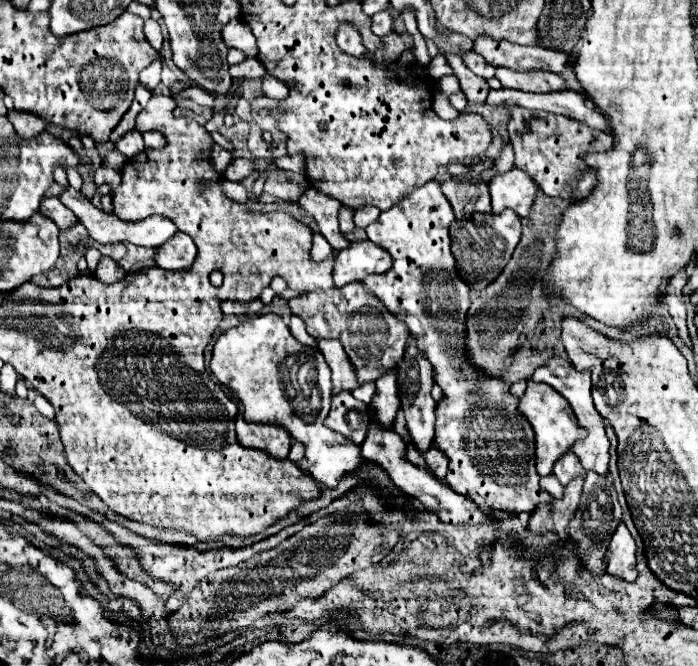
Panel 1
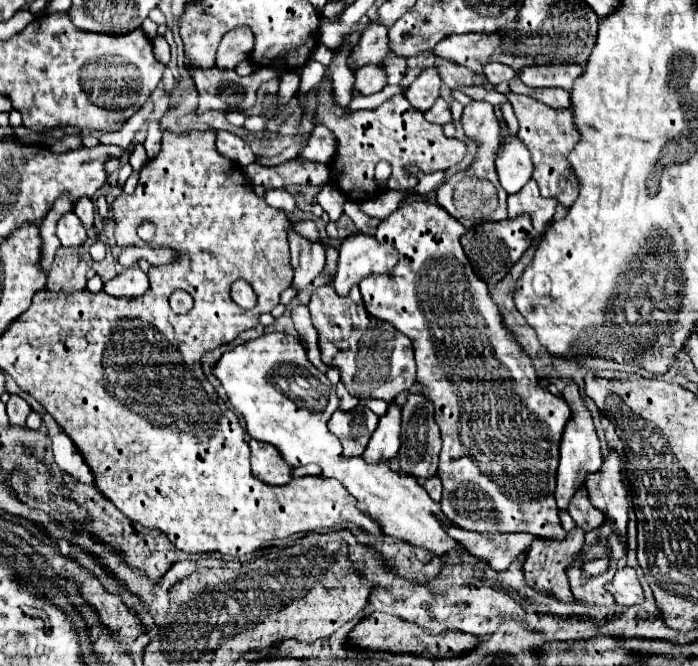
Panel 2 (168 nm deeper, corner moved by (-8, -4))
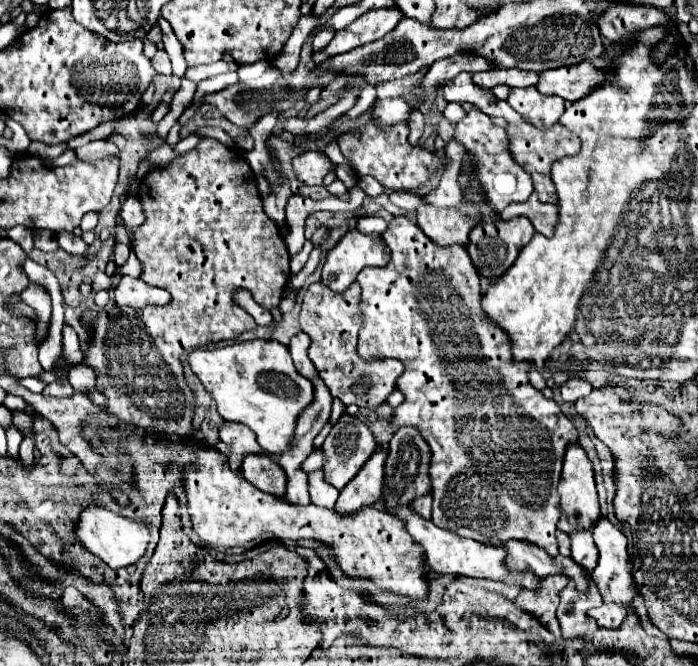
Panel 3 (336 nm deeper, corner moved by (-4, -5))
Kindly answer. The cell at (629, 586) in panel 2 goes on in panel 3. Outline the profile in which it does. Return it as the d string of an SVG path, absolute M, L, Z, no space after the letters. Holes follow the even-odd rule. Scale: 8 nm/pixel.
M607 603L601 605L599 609L595 609L595 613L591 613L593 619L597 621L599 627L605 629L619 629L623 619L627 617L627 609L623 605L615 605L615 603Z

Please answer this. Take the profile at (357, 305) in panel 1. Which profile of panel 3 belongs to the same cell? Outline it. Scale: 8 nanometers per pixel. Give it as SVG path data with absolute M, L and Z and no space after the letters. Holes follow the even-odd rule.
M323 283L309 285L303 307L299 315L301 331L309 335L309 359L315 365L319 377L325 381L327 389L333 397L341 399L341 403L351 405L355 403L361 409L375 409L379 407L389 393L395 389L397 377L403 373L403 363L395 359L381 359L381 361L363 361L357 355L357 333L363 325L363 315L359 313L359 285L353 283L347 291L335 293L327 289Z

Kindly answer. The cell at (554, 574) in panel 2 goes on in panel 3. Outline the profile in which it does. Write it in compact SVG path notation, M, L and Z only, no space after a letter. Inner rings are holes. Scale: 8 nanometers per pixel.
M563 575L545 577L545 579L541 579L539 589L535 589L535 591L521 589L519 597L515 599L515 605L517 605L517 609L535 617L555 637L561 637L561 627L555 617L555 611L559 605L559 593L565 589L567 583L569 583L569 579Z

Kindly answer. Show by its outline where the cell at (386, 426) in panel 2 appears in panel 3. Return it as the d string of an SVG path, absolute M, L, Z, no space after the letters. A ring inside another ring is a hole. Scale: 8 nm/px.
M377 449L371 459L363 465L363 469L349 481L349 485L341 491L335 511L339 515L359 513L363 507L371 507L381 497L383 487L383 465L387 459L385 449Z

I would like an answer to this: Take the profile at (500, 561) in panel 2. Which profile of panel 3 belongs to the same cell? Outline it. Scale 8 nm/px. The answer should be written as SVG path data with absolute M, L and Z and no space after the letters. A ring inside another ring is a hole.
M509 541L503 547L507 547L507 565L511 569L531 569L539 579L547 575L565 575L575 581L575 589L581 593L585 593L591 585L589 575L579 565L575 565L571 557L549 557L547 551L523 541Z

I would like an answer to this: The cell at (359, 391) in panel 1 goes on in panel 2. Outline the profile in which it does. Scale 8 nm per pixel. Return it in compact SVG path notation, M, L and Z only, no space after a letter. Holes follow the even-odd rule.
M365 399L360 400L360 406L365 406L373 411L377 416L381 417L385 414L388 404L382 399Z

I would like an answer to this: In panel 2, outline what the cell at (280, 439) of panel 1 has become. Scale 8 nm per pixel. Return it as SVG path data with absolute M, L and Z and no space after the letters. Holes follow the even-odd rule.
M251 440L251 470L253 474L267 484L287 484L291 480L291 466L275 452L275 446Z

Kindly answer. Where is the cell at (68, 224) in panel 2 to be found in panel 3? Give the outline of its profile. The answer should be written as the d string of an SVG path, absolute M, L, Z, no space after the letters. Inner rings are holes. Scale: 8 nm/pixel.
M59 233L57 239L59 239L59 247L71 255L85 255L85 251L87 251L87 243L75 233L71 233L71 235Z

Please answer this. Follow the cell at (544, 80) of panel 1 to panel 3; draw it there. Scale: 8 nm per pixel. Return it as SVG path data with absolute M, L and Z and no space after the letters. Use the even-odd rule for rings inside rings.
M535 87L511 89L507 103L511 103L511 107L521 117L525 117L527 123L531 123L539 129L551 129L559 121L559 117L563 115L563 109L565 109L565 101L561 97L543 95Z

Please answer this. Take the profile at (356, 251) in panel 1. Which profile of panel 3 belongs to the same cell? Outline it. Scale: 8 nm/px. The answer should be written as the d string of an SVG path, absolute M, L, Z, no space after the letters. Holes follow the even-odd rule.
M357 229L347 231L341 241L327 251L323 265L323 283L341 293L365 267L383 267L389 261L389 249L379 235L365 235Z

